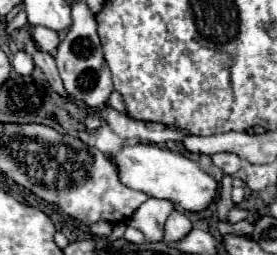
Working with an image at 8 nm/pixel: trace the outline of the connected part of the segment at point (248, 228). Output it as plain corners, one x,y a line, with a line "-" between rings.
241,220
237,224
225,224
225,234
235,234
235,236
251,236
253,224

